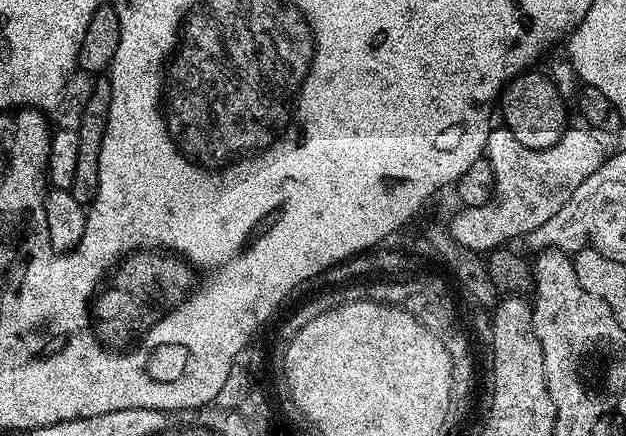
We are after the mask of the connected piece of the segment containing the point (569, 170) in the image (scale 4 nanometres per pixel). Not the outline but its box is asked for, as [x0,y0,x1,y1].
[450,126,606,254]

